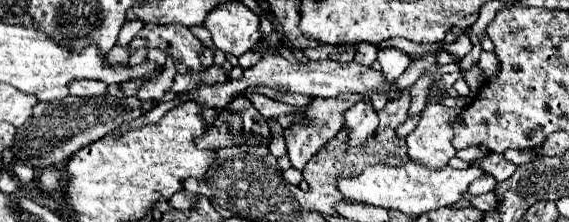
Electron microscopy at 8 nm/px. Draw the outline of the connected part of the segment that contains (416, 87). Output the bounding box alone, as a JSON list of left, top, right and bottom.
[408,73,431,117]

